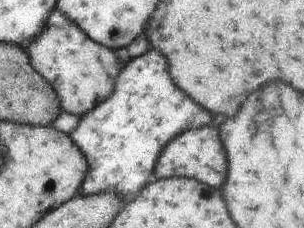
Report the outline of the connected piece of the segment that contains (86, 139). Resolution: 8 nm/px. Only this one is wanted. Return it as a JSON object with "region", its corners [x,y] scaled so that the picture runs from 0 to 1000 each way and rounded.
{"region":[[[493,211],[477,237],[428,259],[378,355],[378,399],[342,452],[319,456],[303,487],[266,513],[257,553],[224,592],[280,671],[296,754],[270,807],[263,851],[319,855],[329,838],[375,829],[414,882],[454,851],[480,798],[503,785],[503,754],[546,640],[586,592],[658,557],[711,553],[717,509],[691,509],[632,430],[599,412],[592,377],[569,351],[559,281],[536,228]]]}

